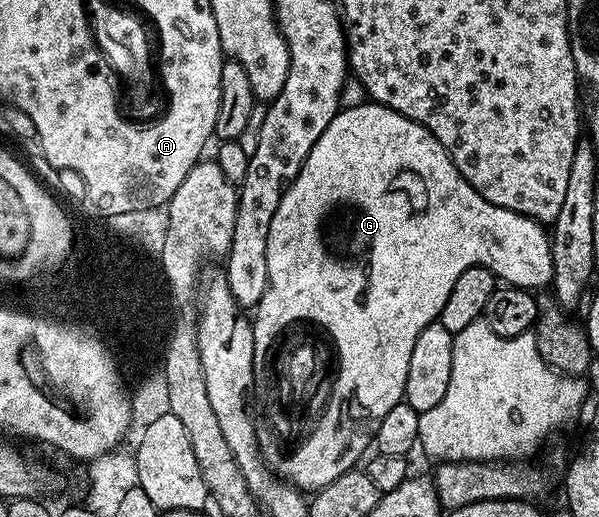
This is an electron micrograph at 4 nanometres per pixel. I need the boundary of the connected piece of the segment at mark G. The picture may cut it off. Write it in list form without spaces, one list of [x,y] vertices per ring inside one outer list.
[[[365,103],[341,108],[330,127],[322,131],[318,143],[314,143],[310,155],[306,155],[300,174],[285,188],[278,203],[278,211],[274,211],[274,219],[270,222],[270,235],[266,243],[268,286],[259,305],[255,306],[256,317],[251,318],[254,331],[254,371],[250,394],[254,443],[260,445],[260,454],[268,468],[273,471],[288,469],[287,480],[301,491],[326,487],[326,483],[334,483],[338,475],[357,468],[361,464],[360,453],[367,454],[370,443],[375,442],[378,427],[382,419],[386,419],[386,411],[404,400],[406,371],[410,371],[410,355],[414,351],[418,335],[422,335],[426,326],[439,318],[442,307],[446,307],[446,299],[450,299],[454,283],[458,283],[458,275],[462,275],[466,267],[475,265],[486,267],[504,285],[540,291],[536,289],[543,285],[545,288],[552,279],[552,242],[549,230],[532,217],[489,205],[476,196],[476,192],[468,188],[467,181],[461,178],[446,147],[442,147],[442,143],[438,143],[438,139],[434,139],[434,135],[417,121],[406,119],[406,115],[387,109],[384,105]]]

